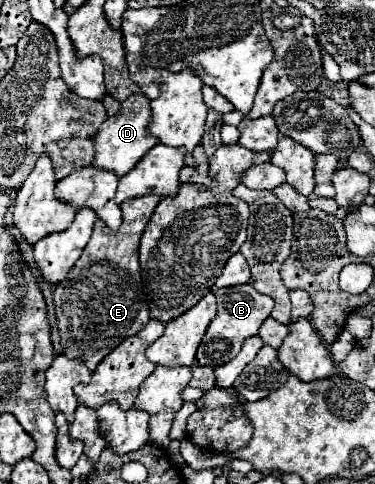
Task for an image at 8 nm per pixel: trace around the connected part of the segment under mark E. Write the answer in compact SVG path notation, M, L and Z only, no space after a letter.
M159 194L125 200L121 204L123 222L115 232L97 220L79 262L69 270L69 278L53 290L63 352L69 358L83 358L91 372L117 342L137 334L149 322L149 306L145 306L139 268L139 240L159 200Z

